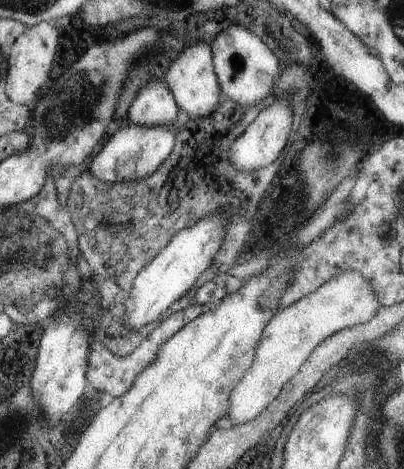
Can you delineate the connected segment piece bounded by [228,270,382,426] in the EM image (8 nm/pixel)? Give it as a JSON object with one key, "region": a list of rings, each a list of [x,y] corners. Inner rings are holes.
{"region":[[[348,270],[339,272],[338,276],[327,280],[320,288],[307,294],[303,299],[279,309],[264,328],[263,339],[260,340],[260,346],[256,348],[252,368],[232,389],[228,416],[235,426],[254,420],[266,410],[323,340],[334,335],[335,332],[342,331],[343,328],[372,320],[372,316],[376,316],[380,306],[382,304],[379,297],[372,290],[371,284],[368,284],[368,280],[360,272]]]}

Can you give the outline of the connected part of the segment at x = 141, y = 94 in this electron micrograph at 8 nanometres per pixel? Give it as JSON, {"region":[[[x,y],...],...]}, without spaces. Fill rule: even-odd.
{"region":[[[152,78],[138,90],[130,104],[130,123],[136,126],[160,126],[174,124],[178,118],[175,95],[160,78]]]}

